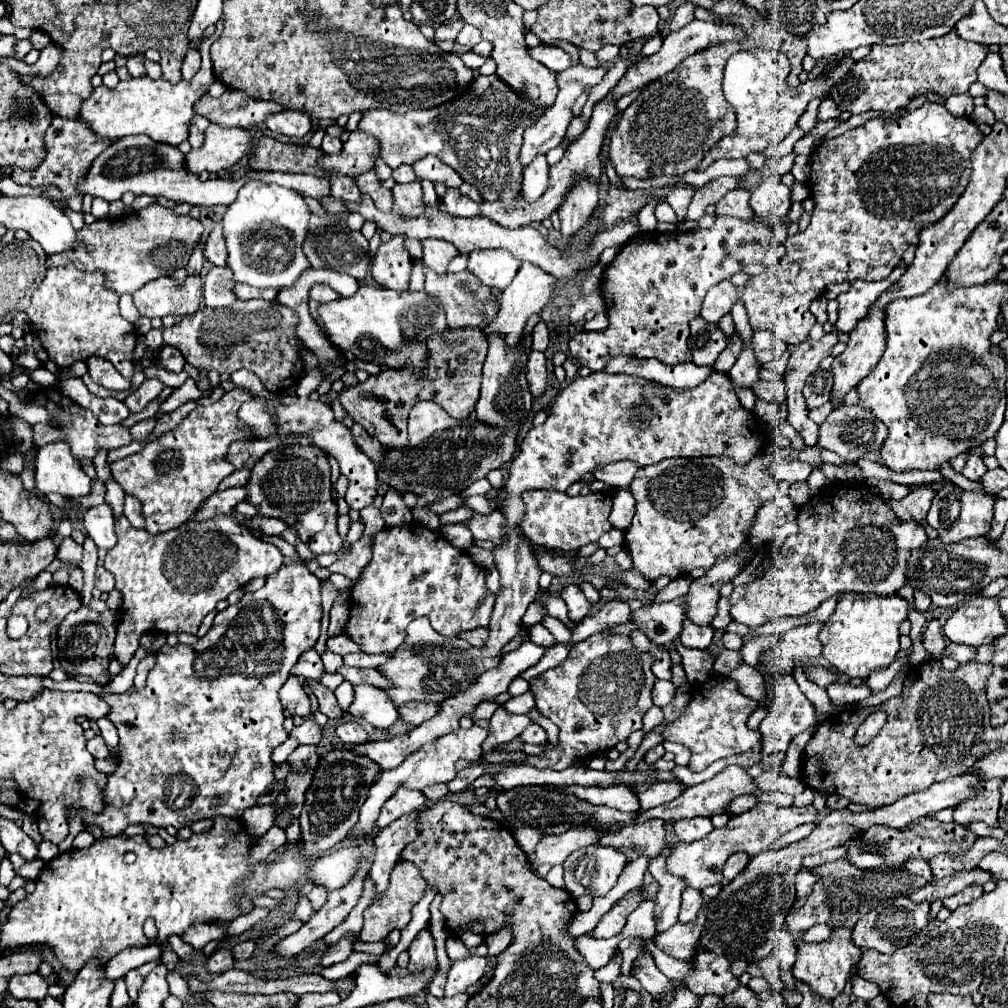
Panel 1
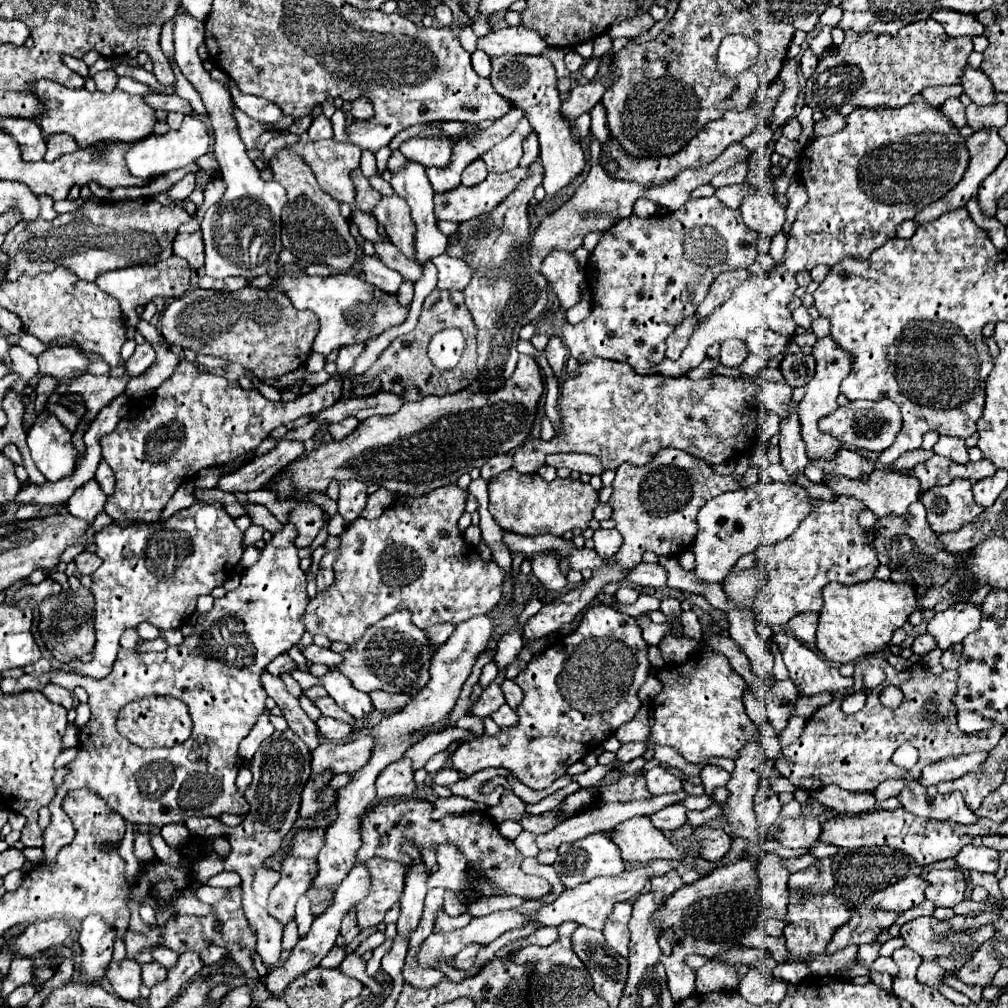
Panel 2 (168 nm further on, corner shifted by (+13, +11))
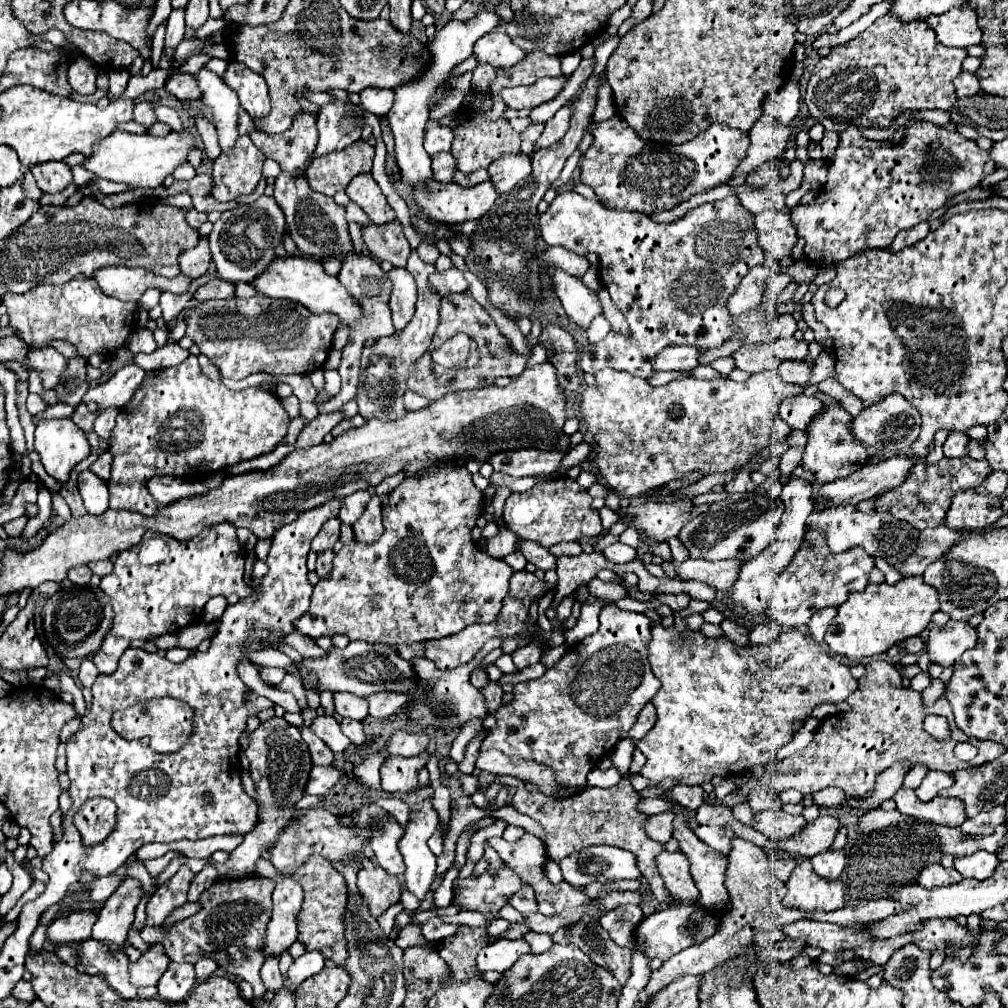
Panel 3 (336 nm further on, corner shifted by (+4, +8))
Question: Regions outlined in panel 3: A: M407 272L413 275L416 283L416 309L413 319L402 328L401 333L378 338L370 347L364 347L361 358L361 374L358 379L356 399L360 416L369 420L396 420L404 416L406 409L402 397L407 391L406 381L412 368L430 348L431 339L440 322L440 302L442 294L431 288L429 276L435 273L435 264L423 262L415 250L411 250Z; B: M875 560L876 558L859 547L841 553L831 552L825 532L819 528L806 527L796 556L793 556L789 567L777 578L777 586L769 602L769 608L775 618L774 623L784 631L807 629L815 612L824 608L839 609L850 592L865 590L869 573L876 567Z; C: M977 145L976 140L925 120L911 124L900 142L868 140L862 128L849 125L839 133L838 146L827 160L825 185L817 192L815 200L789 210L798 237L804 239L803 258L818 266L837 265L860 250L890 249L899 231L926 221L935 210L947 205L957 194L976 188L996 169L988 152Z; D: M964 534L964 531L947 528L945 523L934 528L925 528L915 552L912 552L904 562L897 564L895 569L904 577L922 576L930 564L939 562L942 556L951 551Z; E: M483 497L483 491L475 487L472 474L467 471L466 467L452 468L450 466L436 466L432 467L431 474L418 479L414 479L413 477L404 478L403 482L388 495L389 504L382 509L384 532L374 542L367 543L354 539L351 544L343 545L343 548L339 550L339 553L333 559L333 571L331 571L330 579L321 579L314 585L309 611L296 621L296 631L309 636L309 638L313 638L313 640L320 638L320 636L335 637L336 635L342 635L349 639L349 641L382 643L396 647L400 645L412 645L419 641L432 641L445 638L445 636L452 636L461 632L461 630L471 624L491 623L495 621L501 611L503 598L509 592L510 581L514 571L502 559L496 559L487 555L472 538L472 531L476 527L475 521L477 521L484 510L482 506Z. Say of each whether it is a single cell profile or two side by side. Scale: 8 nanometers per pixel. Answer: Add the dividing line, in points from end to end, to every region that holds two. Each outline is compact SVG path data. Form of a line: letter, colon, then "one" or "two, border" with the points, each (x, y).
A: one
B: one
C: one
D: one
E: one

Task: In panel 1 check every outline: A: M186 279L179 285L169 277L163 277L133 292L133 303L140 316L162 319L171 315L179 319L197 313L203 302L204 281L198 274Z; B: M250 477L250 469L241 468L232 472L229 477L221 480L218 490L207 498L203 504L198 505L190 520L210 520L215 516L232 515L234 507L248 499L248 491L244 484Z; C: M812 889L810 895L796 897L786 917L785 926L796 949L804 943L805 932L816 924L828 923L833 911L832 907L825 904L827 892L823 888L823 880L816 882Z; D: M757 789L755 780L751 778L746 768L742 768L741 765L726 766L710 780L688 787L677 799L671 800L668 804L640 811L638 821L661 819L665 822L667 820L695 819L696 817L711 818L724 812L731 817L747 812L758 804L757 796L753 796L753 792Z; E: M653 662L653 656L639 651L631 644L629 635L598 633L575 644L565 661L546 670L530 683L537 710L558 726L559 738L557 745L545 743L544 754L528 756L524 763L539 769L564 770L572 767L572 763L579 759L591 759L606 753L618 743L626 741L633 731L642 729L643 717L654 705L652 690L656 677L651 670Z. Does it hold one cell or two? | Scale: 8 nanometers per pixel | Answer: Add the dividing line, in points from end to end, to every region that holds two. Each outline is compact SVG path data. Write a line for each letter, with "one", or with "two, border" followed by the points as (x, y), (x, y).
A: one
B: two, border (243, 487), (237, 486), (218, 490)
C: one
D: two, border (752, 794), (737, 795), (726, 806), (724, 811)
E: one

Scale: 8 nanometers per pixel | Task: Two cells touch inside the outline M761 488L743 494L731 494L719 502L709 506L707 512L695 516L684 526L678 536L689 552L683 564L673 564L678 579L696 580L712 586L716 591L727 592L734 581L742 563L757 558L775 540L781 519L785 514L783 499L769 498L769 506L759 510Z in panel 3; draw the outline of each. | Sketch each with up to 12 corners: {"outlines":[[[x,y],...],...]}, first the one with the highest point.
{"outlines":[[[731,494],[678,536],[689,557],[741,563],[775,540],[781,497]],[[687,558],[673,564],[678,579],[724,592],[737,581],[738,561]]]}

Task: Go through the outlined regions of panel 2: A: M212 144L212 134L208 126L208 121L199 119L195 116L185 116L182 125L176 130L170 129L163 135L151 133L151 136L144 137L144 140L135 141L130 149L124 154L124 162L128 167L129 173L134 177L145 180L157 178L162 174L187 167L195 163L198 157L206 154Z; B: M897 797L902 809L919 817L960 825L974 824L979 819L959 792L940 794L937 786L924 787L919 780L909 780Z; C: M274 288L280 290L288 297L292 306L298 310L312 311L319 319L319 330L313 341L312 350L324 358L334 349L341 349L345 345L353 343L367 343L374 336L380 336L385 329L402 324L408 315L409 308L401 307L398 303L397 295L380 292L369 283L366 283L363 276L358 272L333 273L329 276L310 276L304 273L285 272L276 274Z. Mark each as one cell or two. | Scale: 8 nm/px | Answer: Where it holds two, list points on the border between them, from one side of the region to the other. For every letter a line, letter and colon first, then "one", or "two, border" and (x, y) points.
A: one
B: one
C: one

